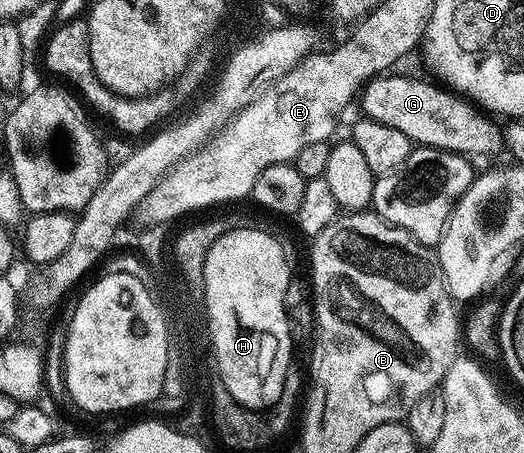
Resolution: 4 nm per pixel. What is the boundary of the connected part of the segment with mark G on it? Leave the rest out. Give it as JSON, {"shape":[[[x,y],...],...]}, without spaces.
{"shape":[[[380,74],[363,85],[362,115],[366,119],[385,122],[385,126],[401,130],[401,134],[408,136],[416,145],[458,152],[460,156],[468,158],[495,156],[499,151],[504,151],[504,131],[490,120],[492,117],[482,107],[446,87],[438,88],[427,80],[395,75]]]}

